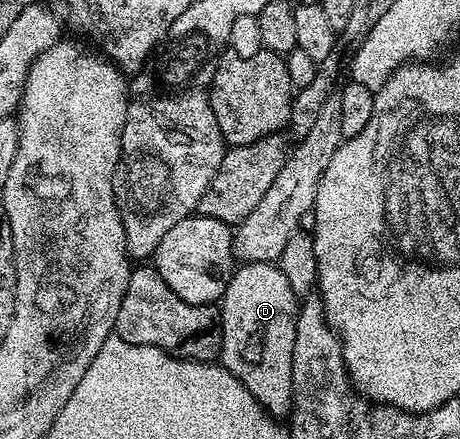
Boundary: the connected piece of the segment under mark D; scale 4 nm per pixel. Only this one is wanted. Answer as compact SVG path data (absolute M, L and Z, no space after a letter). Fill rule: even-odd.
M250 261L234 268L233 278L225 288L225 295L219 302L221 310L221 355L220 364L251 395L262 409L273 419L285 419L293 408L293 352L295 351L295 327L299 297L293 293L286 275L276 264L267 261Z

